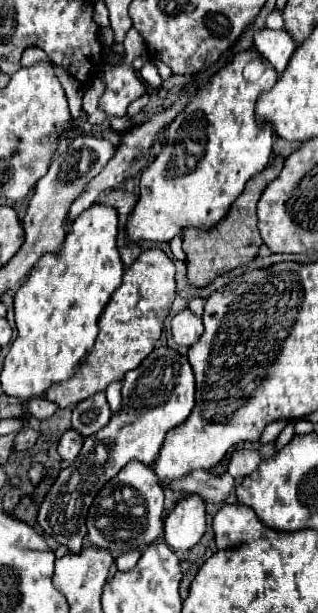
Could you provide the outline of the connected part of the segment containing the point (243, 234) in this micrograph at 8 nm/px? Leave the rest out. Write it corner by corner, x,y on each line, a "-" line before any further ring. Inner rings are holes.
275,157
269,167
261,171
261,175
255,175
229,209
229,215
213,231
185,231
183,251
187,253
187,281
193,287
207,287
215,277
243,267
257,257
259,247
263,245
263,239
257,229
257,201
265,187
281,173
283,161
283,157

